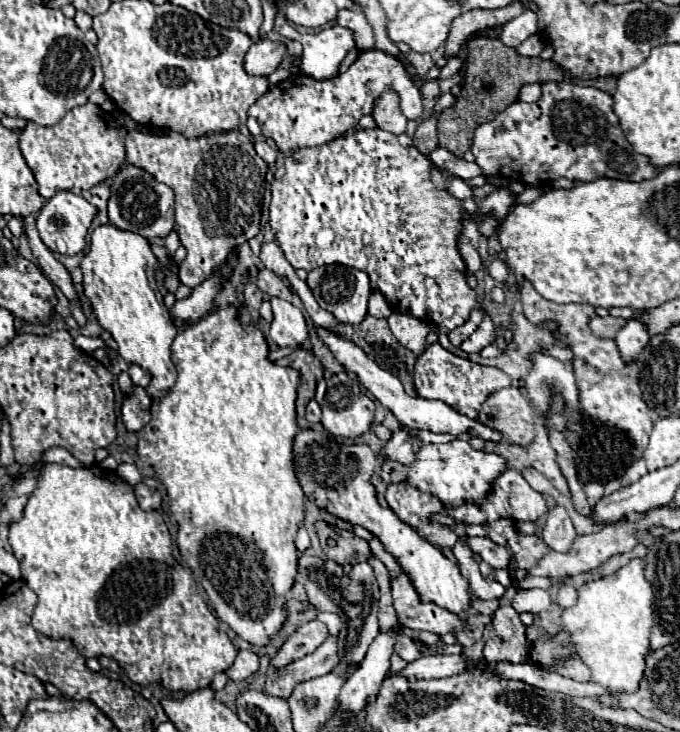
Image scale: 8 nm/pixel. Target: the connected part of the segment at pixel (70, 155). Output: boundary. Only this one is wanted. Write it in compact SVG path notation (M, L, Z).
M84 104L84 106L78 106L78 108L72 108L58 124L54 124L50 128L28 122L26 128L20 134L20 152L26 160L26 164L30 166L38 186L40 186L38 188L40 196L44 196L48 200L50 196L54 196L60 190L78 190L80 192L80 190L88 190L88 188L96 186L104 178L112 178L126 160L124 138L126 136L124 136L124 130L122 130L120 124L116 124L114 120L104 122L92 106L86 108L86 104Z

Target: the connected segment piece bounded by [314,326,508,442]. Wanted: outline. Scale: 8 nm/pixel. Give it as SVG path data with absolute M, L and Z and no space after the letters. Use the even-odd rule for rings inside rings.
M314 326L314 330L316 330L318 338L330 348L330 352L334 354L334 358L336 358L346 370L354 372L354 374L358 376L358 380L362 382L362 386L364 386L366 390L370 390L372 396L378 398L382 406L386 406L388 410L394 412L394 416L400 420L400 424L404 424L404 426L408 426L408 428L430 430L430 432L448 432L448 434L454 434L454 436L458 436L458 434L462 434L462 432L470 432L472 436L480 436L480 438L484 438L484 440L508 442L508 440L502 438L496 430L492 430L492 428L488 428L488 426L484 426L484 424L480 424L480 422L476 422L476 420L466 418L464 414L456 412L454 408L450 408L448 404L444 404L444 402L440 402L440 400L434 402L434 400L424 400L424 398L412 398L412 396L408 396L408 394L404 392L404 388L402 388L402 382L400 382L396 376L392 376L390 372L386 372L386 370L382 370L378 364L374 364L374 360L370 360L370 358L362 352L362 348L358 348L358 346L356 346L352 340L348 340L346 336L334 334L334 332L330 332L330 330L322 328L322 326Z

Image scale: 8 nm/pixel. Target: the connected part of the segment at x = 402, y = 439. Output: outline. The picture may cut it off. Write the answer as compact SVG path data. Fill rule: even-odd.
M398 430L392 434L392 438L384 444L382 456L390 460L398 460L404 466L410 466L414 460L414 450L412 450L412 436L406 434L404 430Z

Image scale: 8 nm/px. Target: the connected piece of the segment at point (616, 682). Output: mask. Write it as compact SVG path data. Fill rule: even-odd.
M636 558L636 560L628 562L626 566L622 566L616 574L600 578L600 580L592 580L588 584L580 586L578 588L578 602L574 606L566 608L560 616L564 632L570 636L570 642L574 646L576 654L582 658L582 662L592 672L592 682L610 690L608 694L596 696L596 700L602 706L618 708L618 700L614 698L614 694L630 694L630 692L638 690L638 682L642 680L642 674L644 674L644 662L650 652L648 636L650 636L650 628L654 626L652 598L654 598L652 586L644 578L644 560Z

